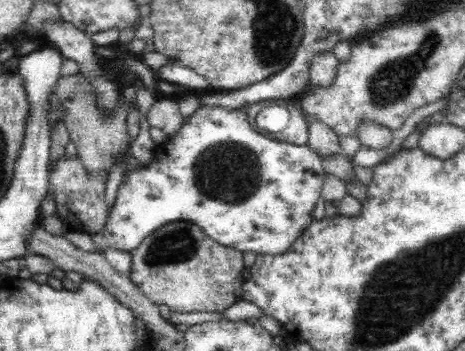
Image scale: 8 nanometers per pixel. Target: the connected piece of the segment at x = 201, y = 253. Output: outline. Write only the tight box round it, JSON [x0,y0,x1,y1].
[129,220,243,313]

